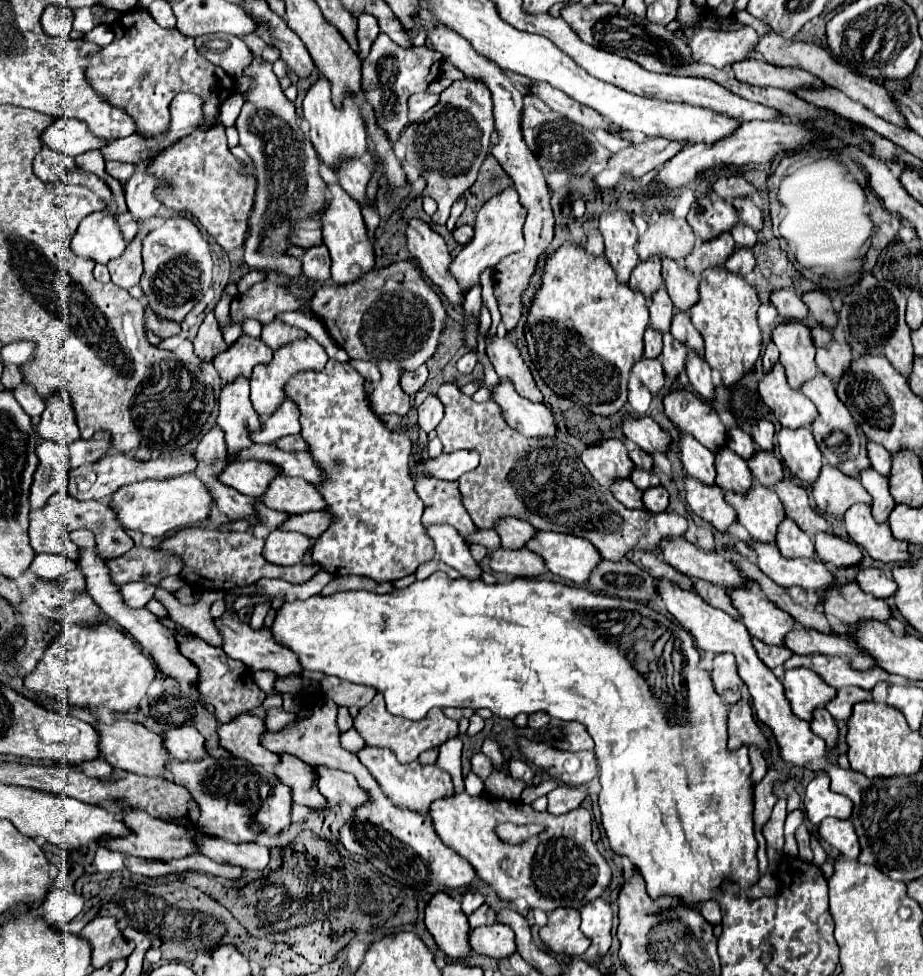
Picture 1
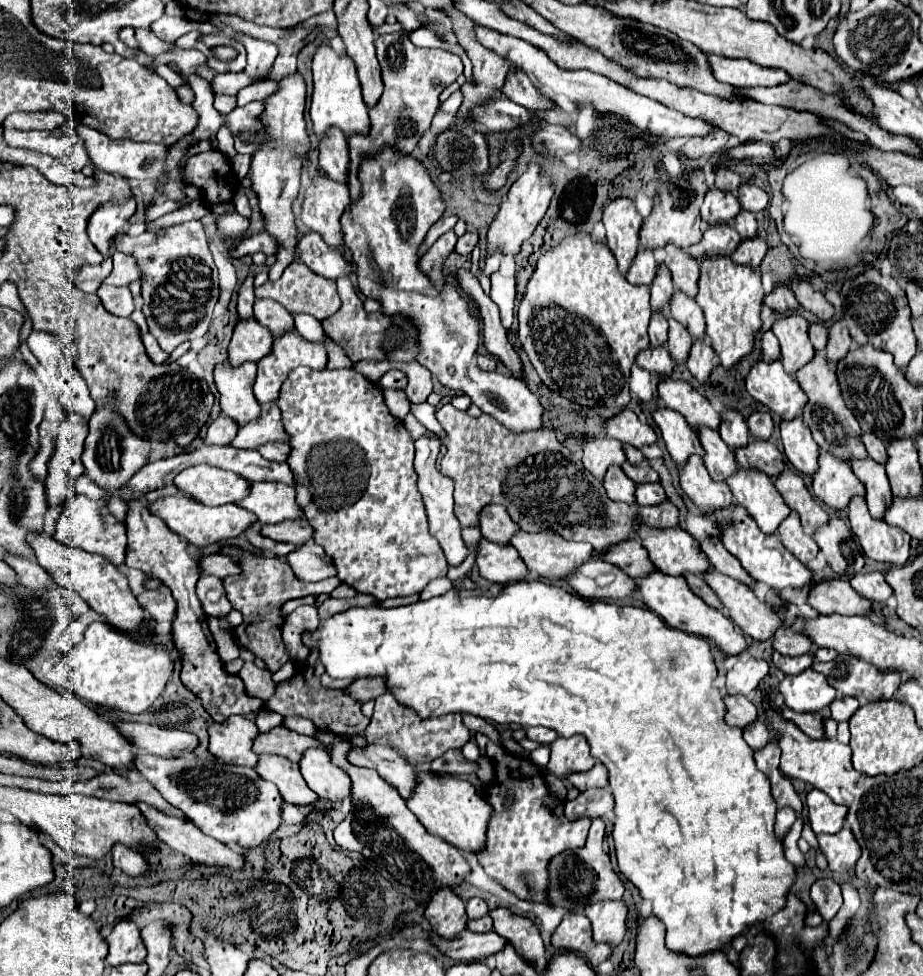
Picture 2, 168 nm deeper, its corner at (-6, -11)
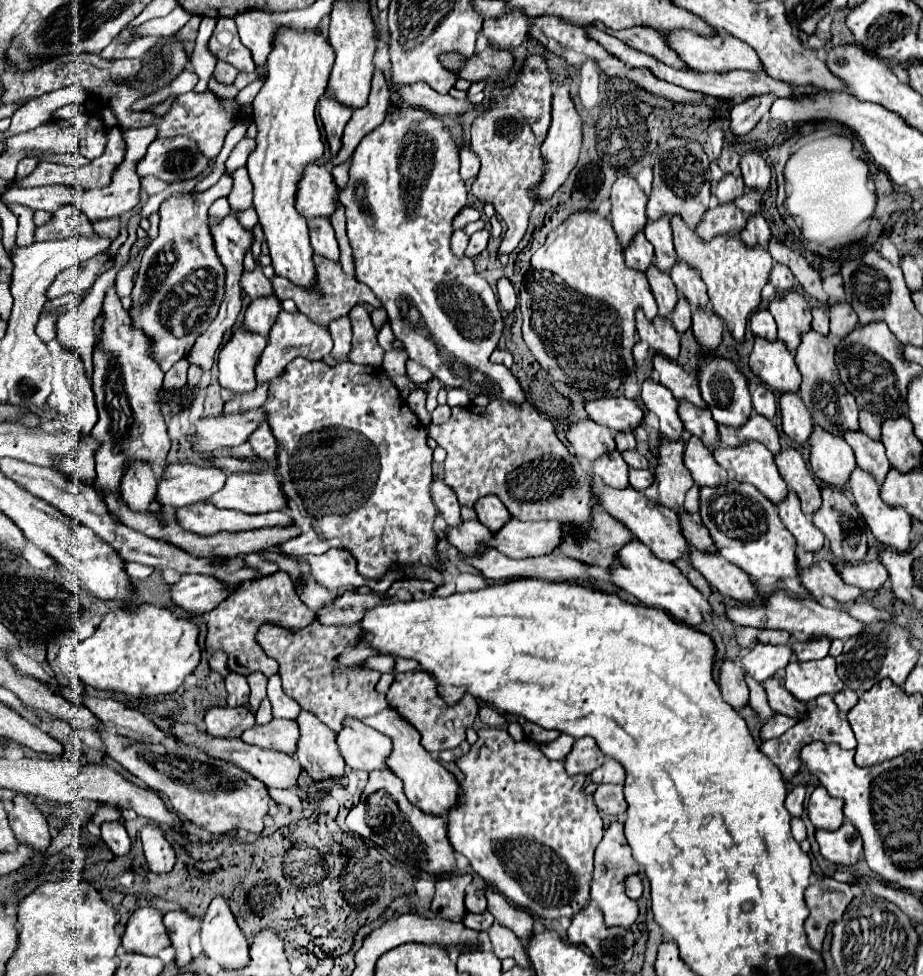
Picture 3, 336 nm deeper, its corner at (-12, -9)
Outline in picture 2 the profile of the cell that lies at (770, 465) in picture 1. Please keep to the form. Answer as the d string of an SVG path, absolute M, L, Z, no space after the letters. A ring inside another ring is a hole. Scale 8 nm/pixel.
M750 437L750 443L742 447L742 451L734 451L734 455L740 467L762 471L772 479L784 471L784 455L770 441L762 443L760 439Z

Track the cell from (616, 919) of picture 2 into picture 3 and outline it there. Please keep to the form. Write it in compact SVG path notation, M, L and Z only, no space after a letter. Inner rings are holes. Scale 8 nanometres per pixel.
M618 817L610 821L610 825L604 829L604 839L596 847L594 857L594 879L592 879L592 901L602 909L606 925L608 927L630 927L638 917L638 905L626 895L624 881L628 875L636 875L640 871L640 865L634 861L630 845L624 837L624 817Z

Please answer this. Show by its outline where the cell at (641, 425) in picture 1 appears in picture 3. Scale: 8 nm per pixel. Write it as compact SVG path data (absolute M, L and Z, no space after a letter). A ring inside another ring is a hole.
M622 395L586 401L584 409L592 421L608 425L612 431L634 431L644 415L636 401L630 401Z

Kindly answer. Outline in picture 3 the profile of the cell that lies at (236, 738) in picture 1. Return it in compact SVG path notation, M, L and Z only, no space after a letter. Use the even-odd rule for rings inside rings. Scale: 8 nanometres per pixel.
M208 707L204 715L206 731L214 737L240 737L244 729L254 727L254 715L248 707Z

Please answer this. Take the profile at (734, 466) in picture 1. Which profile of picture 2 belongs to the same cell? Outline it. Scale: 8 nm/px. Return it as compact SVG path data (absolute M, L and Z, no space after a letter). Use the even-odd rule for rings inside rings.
M704 427L702 431L698 431L698 437L706 451L704 465L710 473L710 477L714 481L726 481L728 477L732 477L738 471L738 465L736 465L734 453L726 447L726 443L722 443L720 435L716 431L710 431Z

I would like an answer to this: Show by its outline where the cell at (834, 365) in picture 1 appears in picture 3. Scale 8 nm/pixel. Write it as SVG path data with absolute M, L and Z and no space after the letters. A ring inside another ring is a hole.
M840 301L828 307L830 311L830 333L832 337L846 337L852 327L858 325L858 315L850 303Z

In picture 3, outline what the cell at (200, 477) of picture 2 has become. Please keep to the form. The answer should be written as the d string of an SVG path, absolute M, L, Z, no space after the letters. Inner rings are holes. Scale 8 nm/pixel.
M170 463L158 479L156 501L164 507L186 507L202 503L224 485L226 473L220 467L198 467L192 463Z

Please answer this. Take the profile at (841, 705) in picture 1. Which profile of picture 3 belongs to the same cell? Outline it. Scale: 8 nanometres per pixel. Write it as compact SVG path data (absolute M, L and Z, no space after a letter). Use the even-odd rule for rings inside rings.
M842 689L842 691L838 691L838 693L834 695L834 703L836 703L838 709L844 711L844 713L846 713L850 707L856 705L856 699L858 699L858 695L856 695L852 689Z

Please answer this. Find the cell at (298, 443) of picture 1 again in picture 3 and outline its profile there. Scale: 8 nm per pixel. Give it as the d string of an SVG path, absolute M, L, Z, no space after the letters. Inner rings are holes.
M260 423L256 427L256 431L248 437L248 443L252 445L252 449L260 455L260 457L276 457L276 439L270 433L268 423Z

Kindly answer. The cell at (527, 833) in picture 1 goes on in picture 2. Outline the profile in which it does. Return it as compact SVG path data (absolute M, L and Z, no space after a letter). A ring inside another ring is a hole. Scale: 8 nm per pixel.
M492 741L486 745L486 753L494 761L496 769L496 779L484 789L484 799L492 803L494 815L490 817L488 823L486 849L476 857L492 879L502 883L520 899L544 903L546 863L550 855L562 853L570 847L582 847L590 829L590 819L582 817L576 821L568 821L562 815L564 803L548 793L540 769L530 761L508 753L506 749ZM508 793L514 795L514 805L510 809L504 809L502 801Z

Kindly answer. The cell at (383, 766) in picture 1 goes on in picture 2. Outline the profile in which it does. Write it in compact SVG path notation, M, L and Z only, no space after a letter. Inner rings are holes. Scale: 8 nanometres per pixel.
M368 743L362 749L350 749L348 759L358 767L376 769L384 781L398 789L402 799L410 799L418 787L418 767L406 763L392 747Z

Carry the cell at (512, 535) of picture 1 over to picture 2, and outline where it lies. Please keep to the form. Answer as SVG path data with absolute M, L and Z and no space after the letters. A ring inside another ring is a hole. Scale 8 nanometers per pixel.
M498 505L484 507L480 515L480 531L492 543L508 545L518 529L520 527L506 515L504 507L498 507Z

